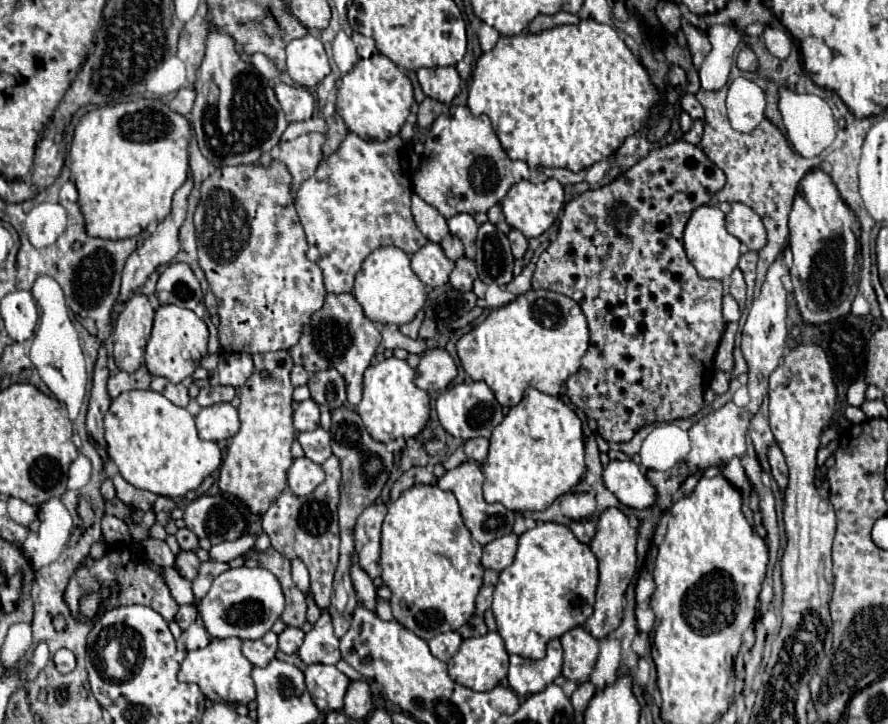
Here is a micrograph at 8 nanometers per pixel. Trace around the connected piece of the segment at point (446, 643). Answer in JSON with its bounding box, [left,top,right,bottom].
[428,632,462,660]

